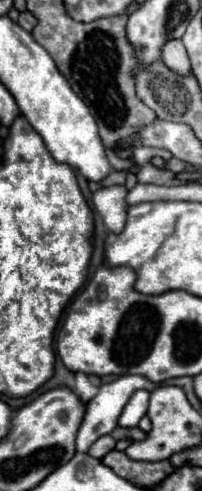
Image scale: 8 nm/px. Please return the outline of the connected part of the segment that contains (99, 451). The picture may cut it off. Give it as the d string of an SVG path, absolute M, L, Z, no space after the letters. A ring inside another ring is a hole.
M107 434L107 436L101 436L91 448L89 448L89 454L93 458L103 458L107 452L111 452L115 448L115 440Z

